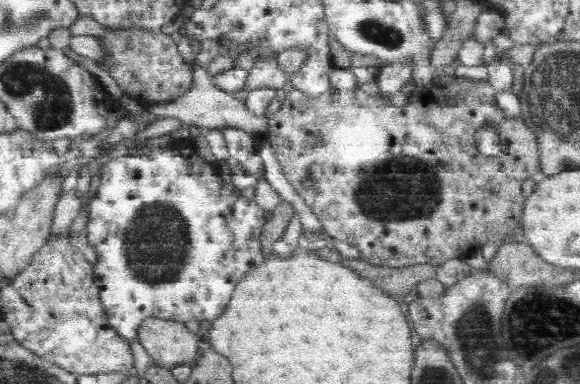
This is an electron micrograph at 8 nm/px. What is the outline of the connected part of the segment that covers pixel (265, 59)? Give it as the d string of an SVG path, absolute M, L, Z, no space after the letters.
M275 52L257 56L255 66L250 70L250 80L244 89L249 91L260 86L282 89L284 83L290 81L294 75L294 71L286 71L280 67Z

